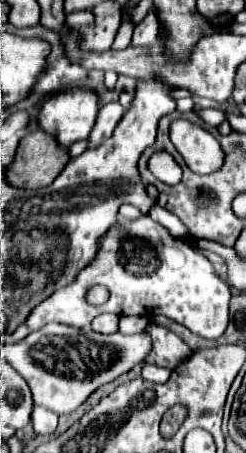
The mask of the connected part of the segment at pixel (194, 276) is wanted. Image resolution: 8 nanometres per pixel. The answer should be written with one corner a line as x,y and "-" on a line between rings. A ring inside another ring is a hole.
139,217
133,221
121,219
103,237
103,243
95,259
77,275
75,283
57,289
51,297
41,301
25,319
31,331
41,329
45,323
57,321
77,329
89,327
91,321
101,313
115,315
165,315
199,337
219,339
229,323
229,285
215,273
211,263
191,251
183,241
173,237
151,217
-
89,285
105,285
111,293
105,305
93,307
85,303
85,291

